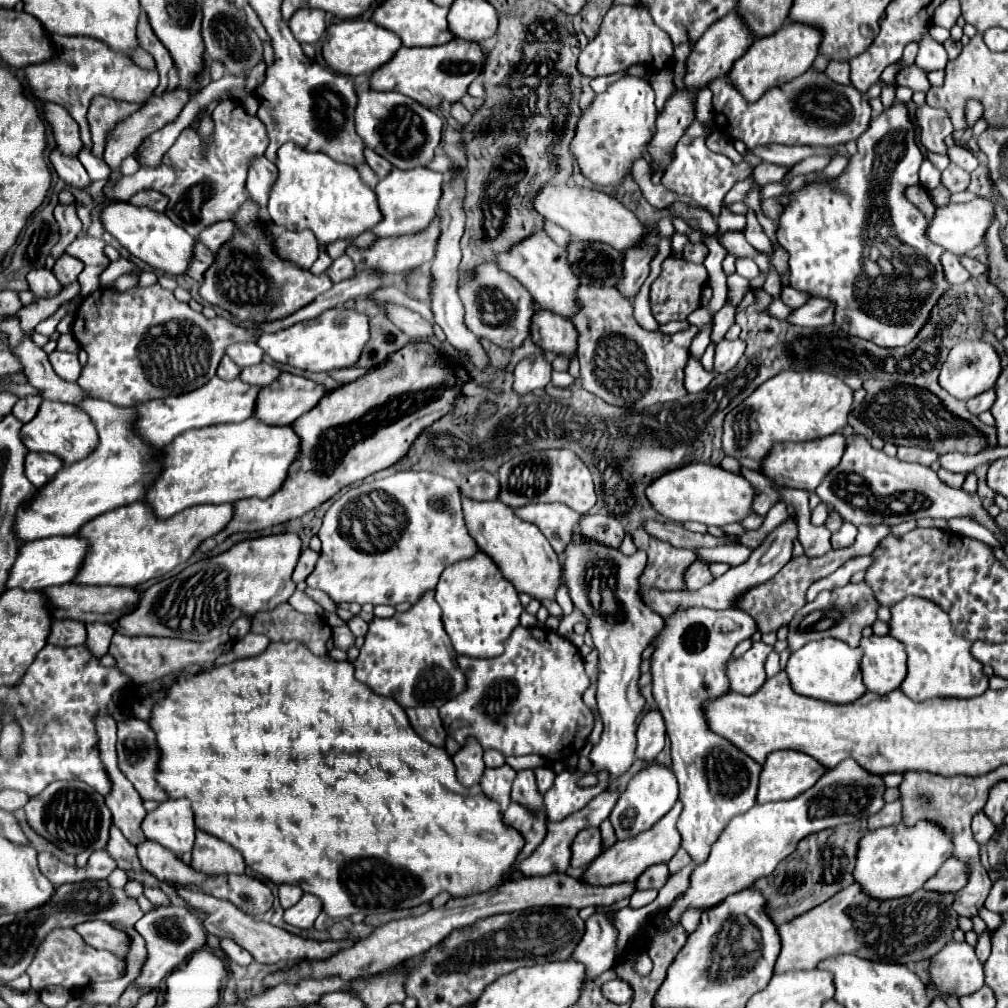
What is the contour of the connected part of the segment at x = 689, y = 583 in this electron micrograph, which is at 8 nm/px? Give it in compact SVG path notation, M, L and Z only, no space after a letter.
M693 561L689 565L689 569L685 571L685 587L691 591L701 589L709 581L713 581L713 577L709 571L709 563L705 563L705 561Z

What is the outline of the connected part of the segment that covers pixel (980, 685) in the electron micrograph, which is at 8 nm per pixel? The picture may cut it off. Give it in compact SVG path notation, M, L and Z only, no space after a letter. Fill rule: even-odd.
M907 597L891 607L891 635L905 643L909 673L901 683L901 691L913 701L931 697L971 699L989 689L989 677L983 673L981 661L971 655L971 641L953 633L949 615L933 601L921 597Z

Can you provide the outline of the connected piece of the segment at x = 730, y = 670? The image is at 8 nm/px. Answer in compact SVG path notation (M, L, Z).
M757 641L741 657L731 657L725 665L730 688L744 695L755 693L767 679L765 661L771 651L773 651L771 645Z

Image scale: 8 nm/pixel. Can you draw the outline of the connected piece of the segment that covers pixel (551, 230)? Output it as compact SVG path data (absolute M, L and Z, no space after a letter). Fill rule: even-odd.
M545 221L545 223L543 223L543 231L545 231L557 245L561 245L561 247L565 247L565 245L569 243L569 233L565 233L565 229L561 229L559 225L555 225L555 223L551 223L551 221Z

